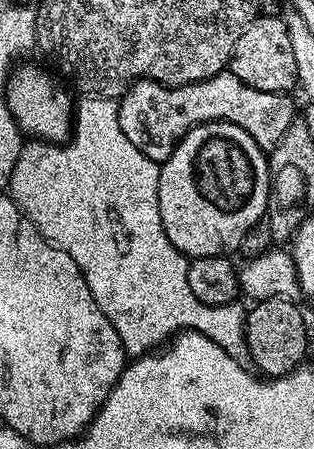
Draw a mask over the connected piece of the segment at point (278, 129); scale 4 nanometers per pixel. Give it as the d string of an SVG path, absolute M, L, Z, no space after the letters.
M223 71L191 85L161 85L149 79L136 81L118 101L118 114L128 140L140 147L148 159L161 163L168 160L190 128L205 121L236 123L256 139L260 148L272 150L280 143L280 135L284 135L296 119L292 98L284 93L256 91L256 87L248 87L236 79L234 73Z

